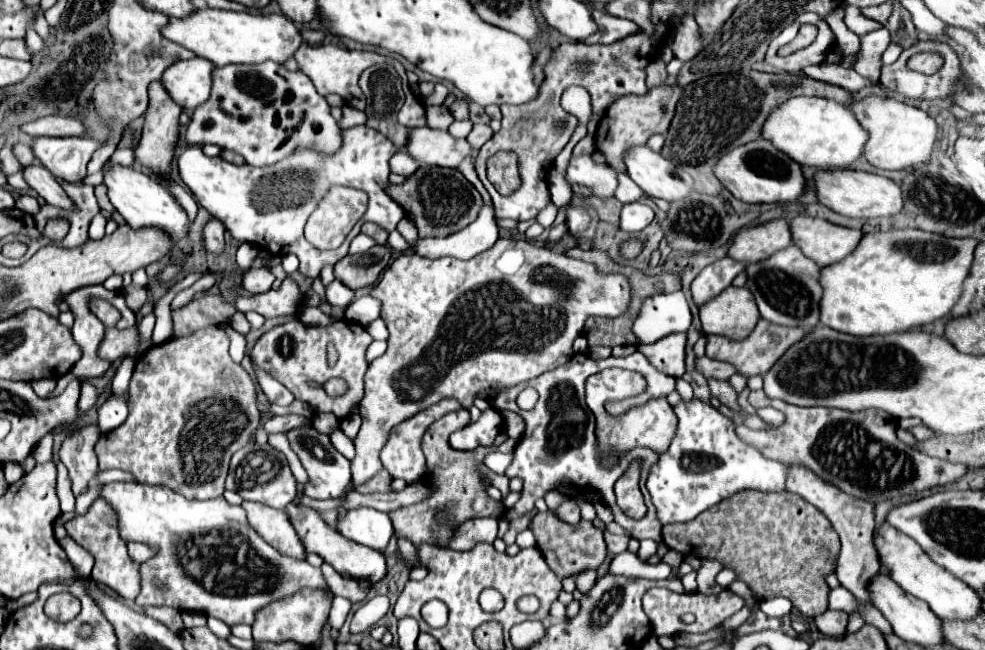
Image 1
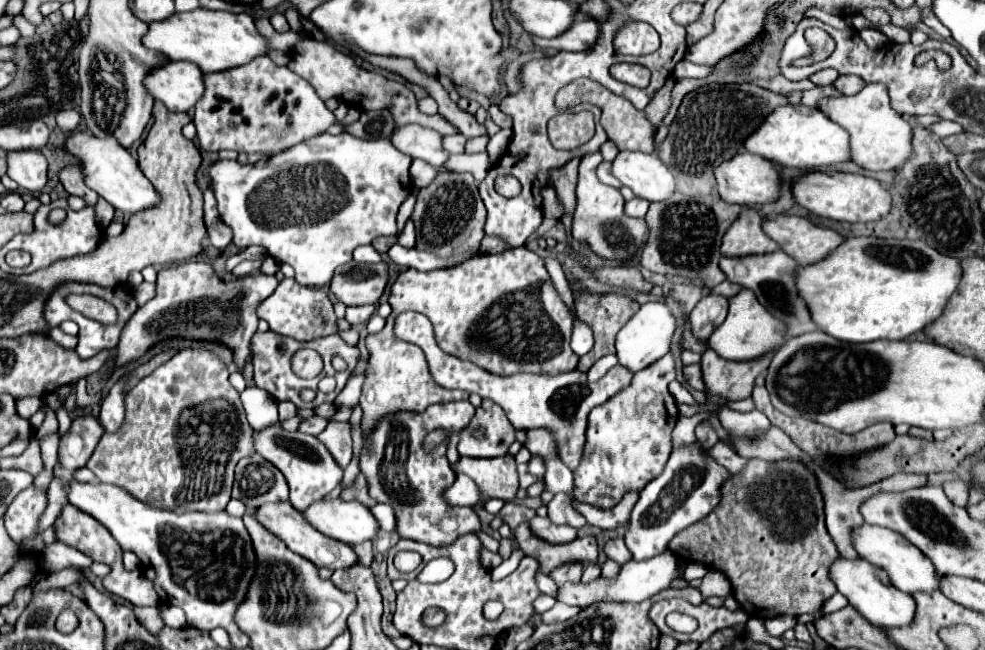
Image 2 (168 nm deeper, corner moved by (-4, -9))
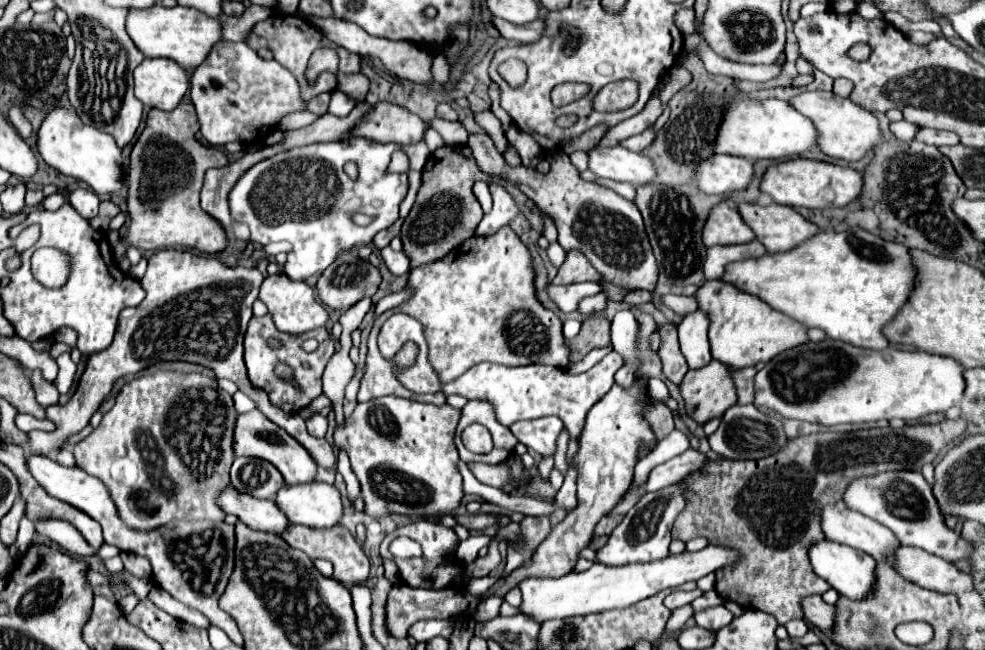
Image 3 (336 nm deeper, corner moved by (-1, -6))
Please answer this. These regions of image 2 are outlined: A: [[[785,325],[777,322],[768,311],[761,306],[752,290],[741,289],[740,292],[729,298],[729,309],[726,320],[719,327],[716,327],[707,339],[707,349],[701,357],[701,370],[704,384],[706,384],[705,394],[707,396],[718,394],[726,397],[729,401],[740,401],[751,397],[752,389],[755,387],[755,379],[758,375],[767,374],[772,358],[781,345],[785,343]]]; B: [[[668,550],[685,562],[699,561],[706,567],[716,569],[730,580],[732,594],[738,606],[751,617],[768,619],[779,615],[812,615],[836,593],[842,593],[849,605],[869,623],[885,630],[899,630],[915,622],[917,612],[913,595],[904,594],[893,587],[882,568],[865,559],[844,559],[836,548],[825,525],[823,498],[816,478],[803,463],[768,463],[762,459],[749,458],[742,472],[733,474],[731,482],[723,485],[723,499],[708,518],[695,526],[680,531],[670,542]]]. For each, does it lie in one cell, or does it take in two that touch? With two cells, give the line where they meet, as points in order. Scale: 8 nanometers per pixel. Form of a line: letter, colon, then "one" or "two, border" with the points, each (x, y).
A: two, border (707, 348), (712, 348), (721, 356), (730, 360), (751, 359), (771, 350), (774, 352)
B: two, border (840, 558), (829, 567), (829, 577), (837, 590)

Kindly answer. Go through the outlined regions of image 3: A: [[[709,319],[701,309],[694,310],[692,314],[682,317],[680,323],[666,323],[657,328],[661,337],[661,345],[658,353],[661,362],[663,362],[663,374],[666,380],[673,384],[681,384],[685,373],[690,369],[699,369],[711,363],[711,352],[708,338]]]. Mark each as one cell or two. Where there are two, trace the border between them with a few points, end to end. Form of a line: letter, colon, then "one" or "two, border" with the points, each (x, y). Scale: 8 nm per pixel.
A: two, border (678, 325), (678, 348), (689, 369)

